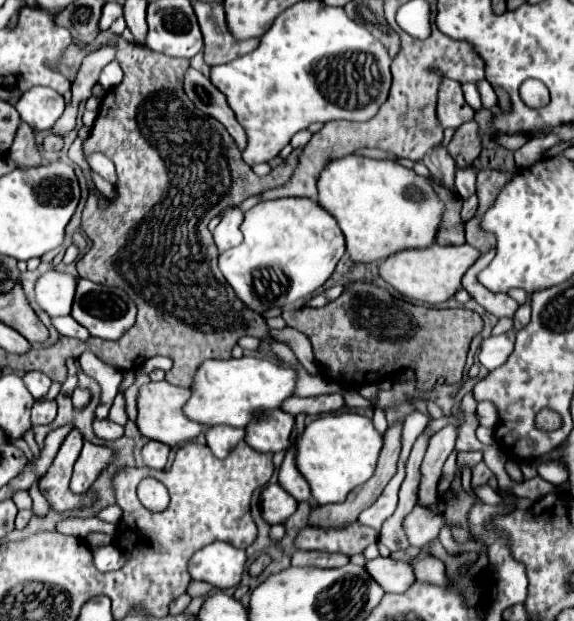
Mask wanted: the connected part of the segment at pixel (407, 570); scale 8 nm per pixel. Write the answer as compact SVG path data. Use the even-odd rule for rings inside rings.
M375 558L371 562L365 564L367 572L371 572L371 576L379 582L379 586L385 590L385 592L407 592L413 582L417 580L415 578L415 572L413 572L413 566L409 562L401 562L401 560L393 560L393 558Z

